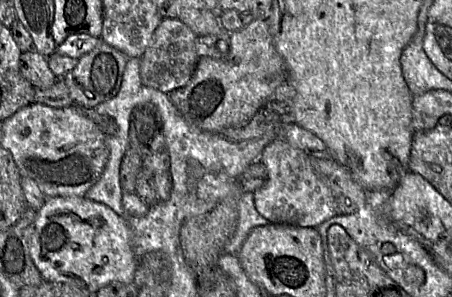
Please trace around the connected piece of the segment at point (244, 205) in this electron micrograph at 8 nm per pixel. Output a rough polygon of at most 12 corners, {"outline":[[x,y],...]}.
{"outline":[[254,192],[238,204],[236,229],[224,253],[239,256],[249,233],[270,223],[256,209]]}

